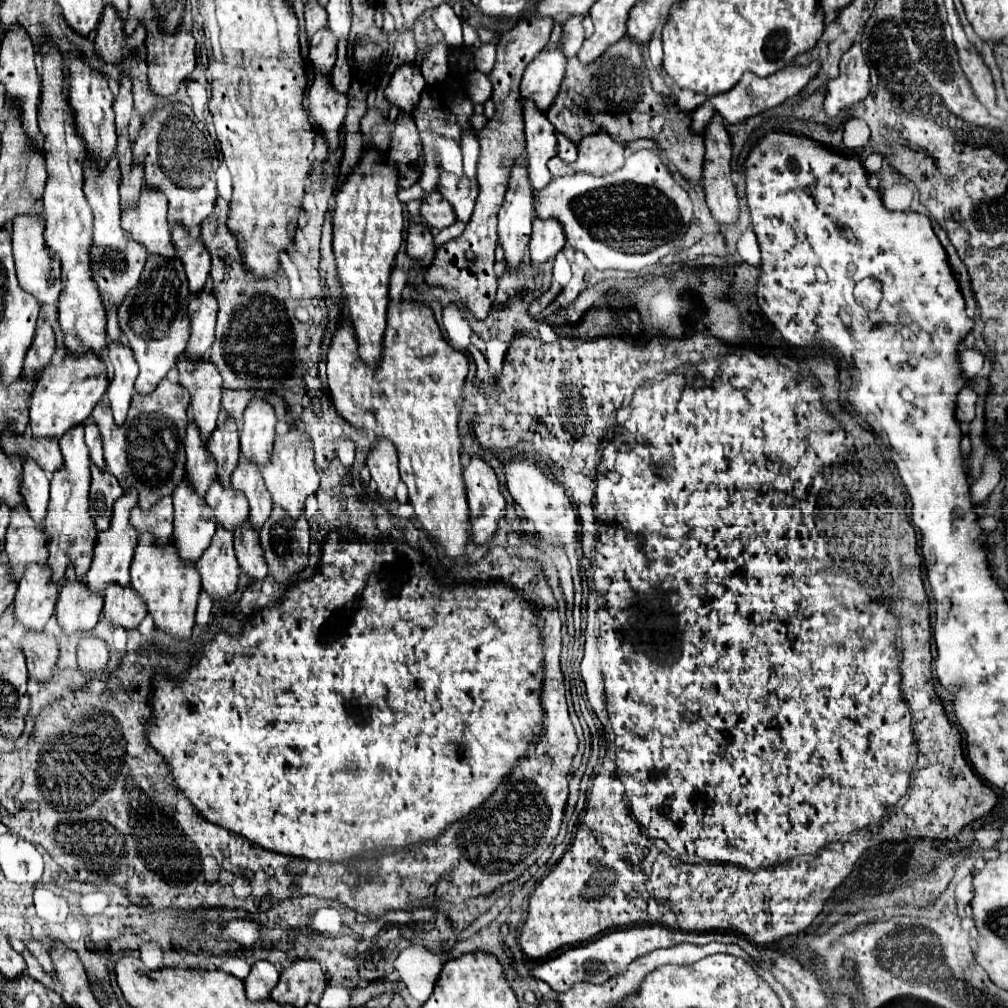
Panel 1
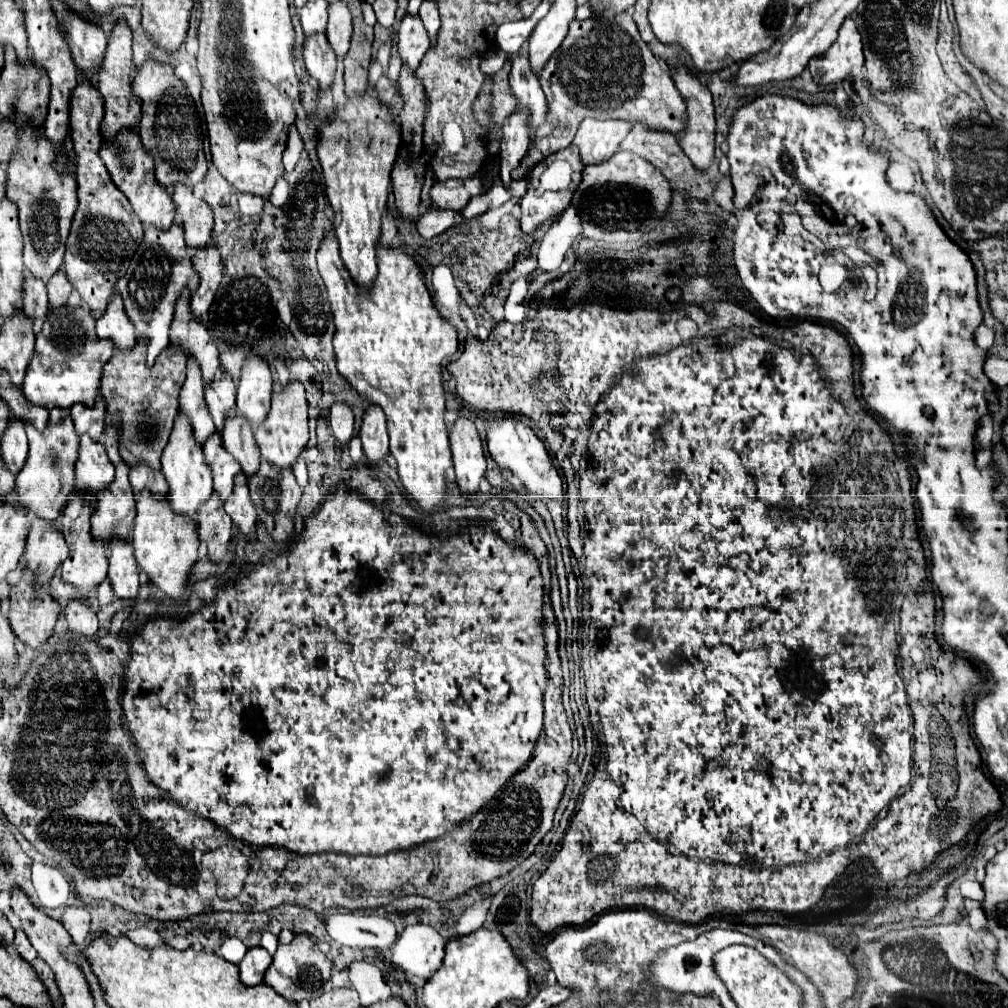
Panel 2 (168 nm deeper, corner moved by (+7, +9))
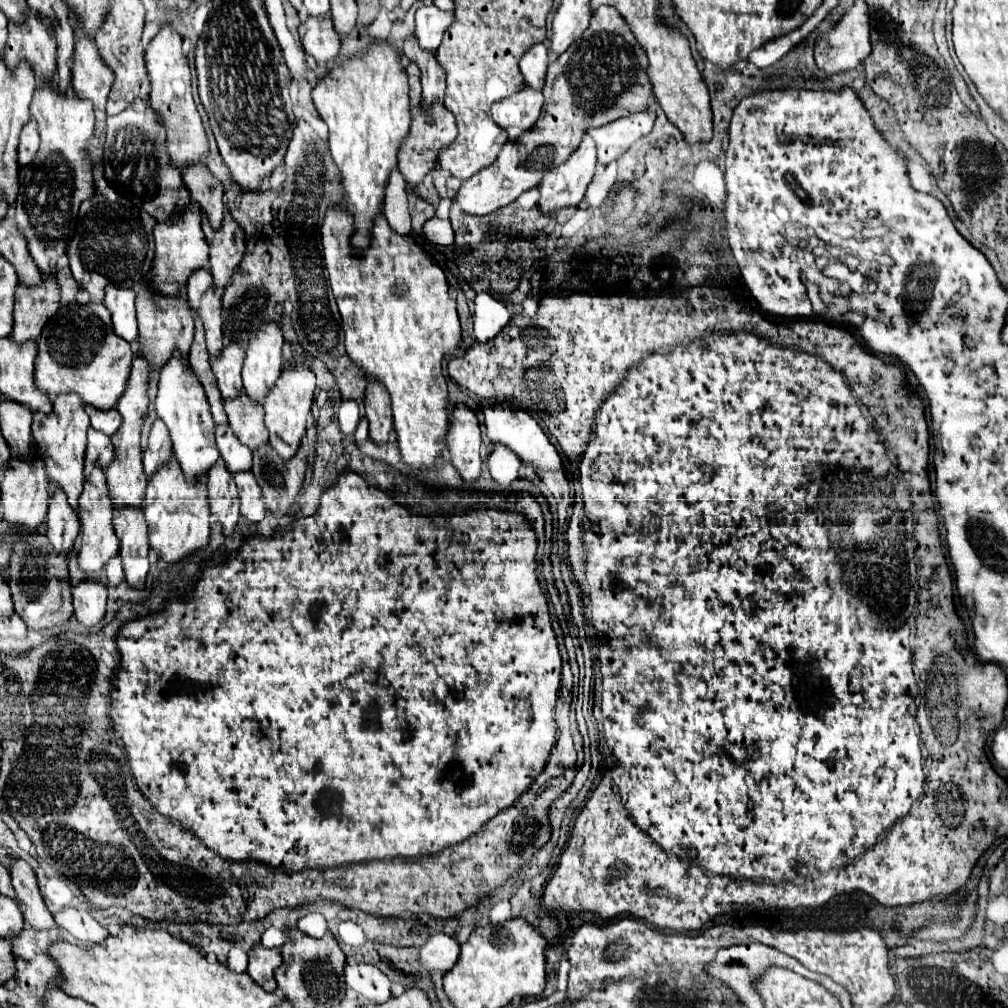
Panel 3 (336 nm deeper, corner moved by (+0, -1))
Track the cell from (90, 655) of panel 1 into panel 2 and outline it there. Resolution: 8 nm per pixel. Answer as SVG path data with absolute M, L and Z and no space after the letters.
M71 600L67 606L67 622L69 622L69 630L83 634L85 638L95 638L97 636L97 616L91 610L89 602L83 600Z

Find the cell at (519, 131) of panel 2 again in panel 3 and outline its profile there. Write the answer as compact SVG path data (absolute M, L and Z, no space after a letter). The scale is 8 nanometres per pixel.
M524 86L518 94L504 98L492 106L492 118L498 126L502 126L510 140L518 140L520 134L530 130L540 116L544 104L544 96L538 90L530 90Z

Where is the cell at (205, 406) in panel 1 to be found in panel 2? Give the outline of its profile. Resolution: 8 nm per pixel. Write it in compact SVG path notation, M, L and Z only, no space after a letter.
M183 292L183 296L177 300L175 316L169 328L169 340L171 346L179 348L187 358L195 358L199 362L205 384L215 380L215 374L219 372L217 348L201 322L193 320L189 312L189 292Z

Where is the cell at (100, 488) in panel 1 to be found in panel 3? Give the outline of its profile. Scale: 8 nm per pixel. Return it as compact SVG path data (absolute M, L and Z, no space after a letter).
M88 430L88 444L86 444L86 458L84 458L84 474L90 474L96 466L106 468L114 458L114 446L110 436L102 434L100 430Z

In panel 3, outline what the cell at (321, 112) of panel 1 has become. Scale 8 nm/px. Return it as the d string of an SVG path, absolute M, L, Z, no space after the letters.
M306 18L298 28L302 46L320 62L334 60L340 50L340 36L334 30L332 18Z

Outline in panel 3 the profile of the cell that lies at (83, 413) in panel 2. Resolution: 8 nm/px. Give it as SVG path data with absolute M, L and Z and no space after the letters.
M86 406L86 414L90 416L92 428L104 432L106 436L112 436L114 430L118 430L118 426L122 422L122 416L118 414L116 408L110 408L110 410L94 410L94 406Z

